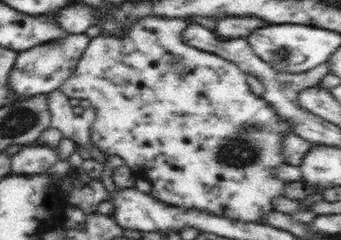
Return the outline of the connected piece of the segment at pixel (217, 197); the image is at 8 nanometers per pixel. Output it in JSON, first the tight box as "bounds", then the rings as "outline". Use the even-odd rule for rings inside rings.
{"bounds":[59,17,292,223],"outline":[[[143,17],[139,23],[131,26],[127,35],[123,38],[115,36],[97,36],[90,39],[85,53],[81,55],[73,75],[63,81],[59,87],[61,92],[69,99],[87,99],[91,103],[95,112],[95,121],[91,125],[91,142],[99,147],[108,156],[115,155],[123,158],[138,177],[143,177],[151,183],[150,197],[161,201],[165,205],[173,205],[180,209],[198,209],[214,213],[217,217],[225,217],[233,220],[260,223],[269,213],[275,213],[272,201],[284,195],[285,183],[279,178],[275,178],[271,169],[279,167],[284,163],[282,156],[282,139],[284,133],[292,131],[292,125],[277,115],[273,107],[268,105],[263,96],[255,95],[247,83],[247,74],[234,63],[219,55],[213,55],[209,51],[203,51],[187,45],[182,41],[182,31],[187,27],[187,21],[181,19],[153,19],[153,17]]]}

